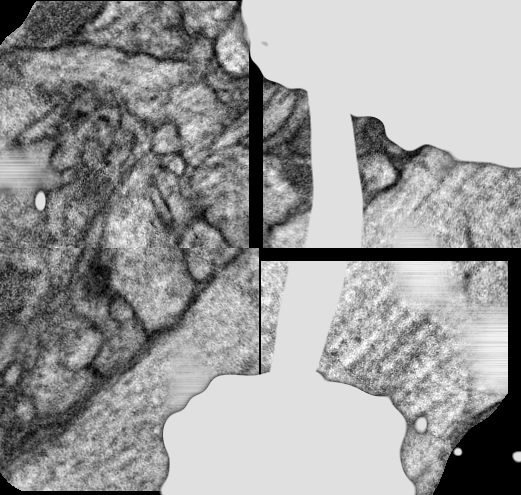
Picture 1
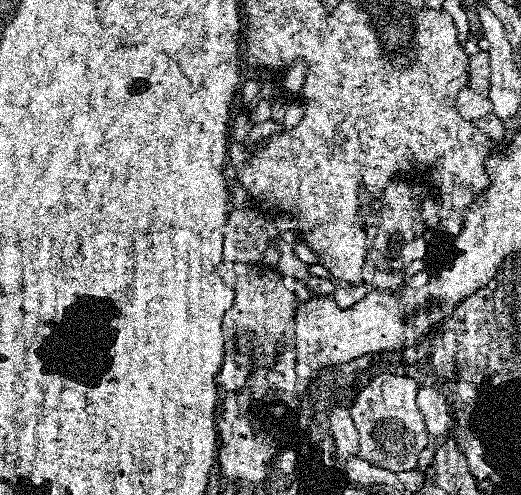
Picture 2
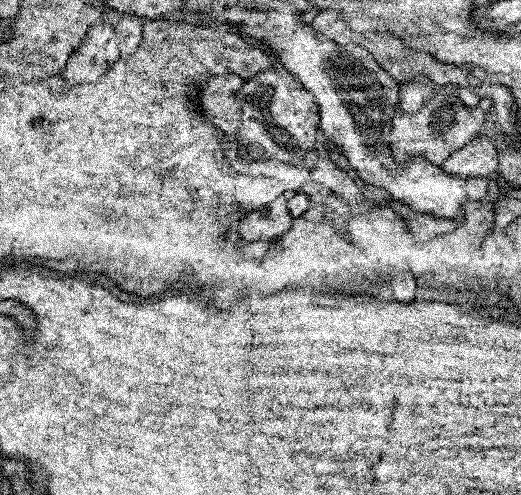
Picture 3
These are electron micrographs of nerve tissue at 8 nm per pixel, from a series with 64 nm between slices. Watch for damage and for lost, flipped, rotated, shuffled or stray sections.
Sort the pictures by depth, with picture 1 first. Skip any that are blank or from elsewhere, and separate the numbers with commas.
1, 2, 3

